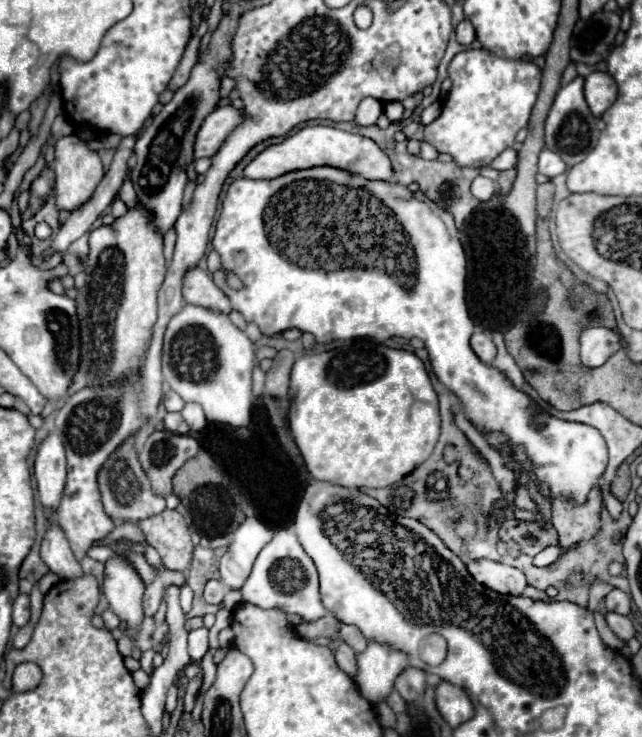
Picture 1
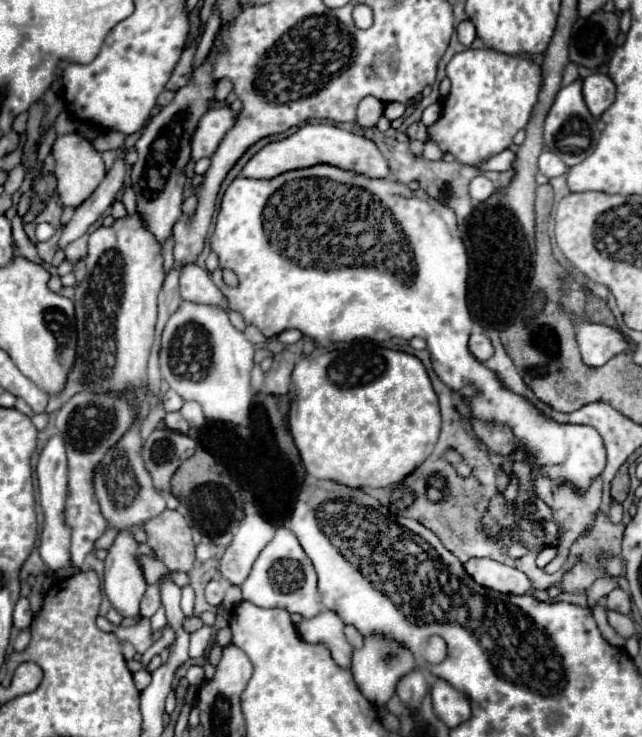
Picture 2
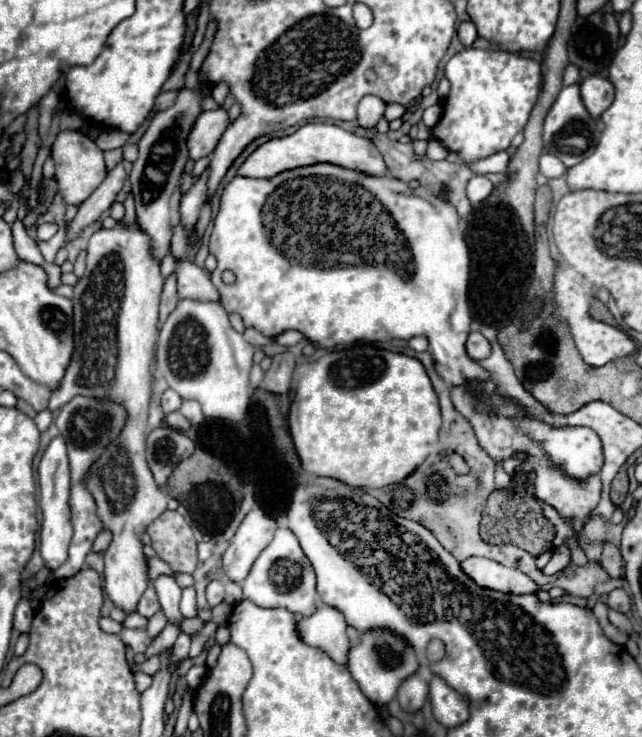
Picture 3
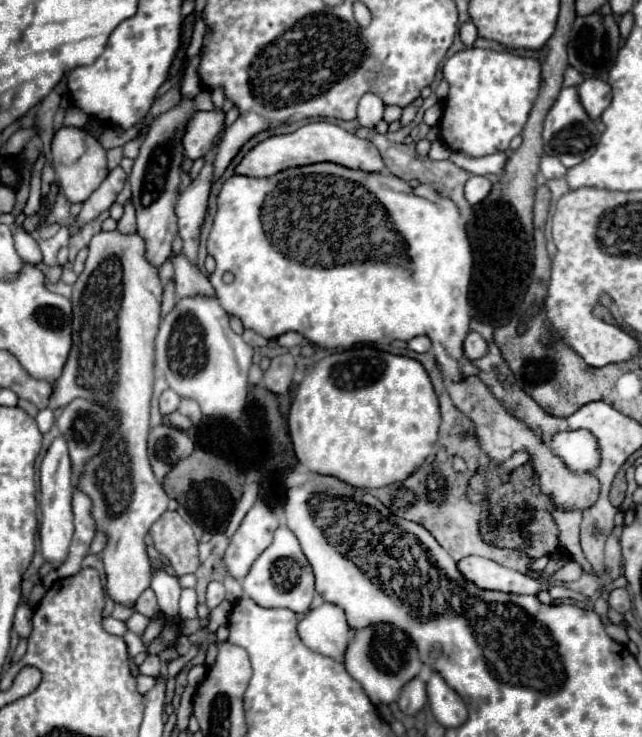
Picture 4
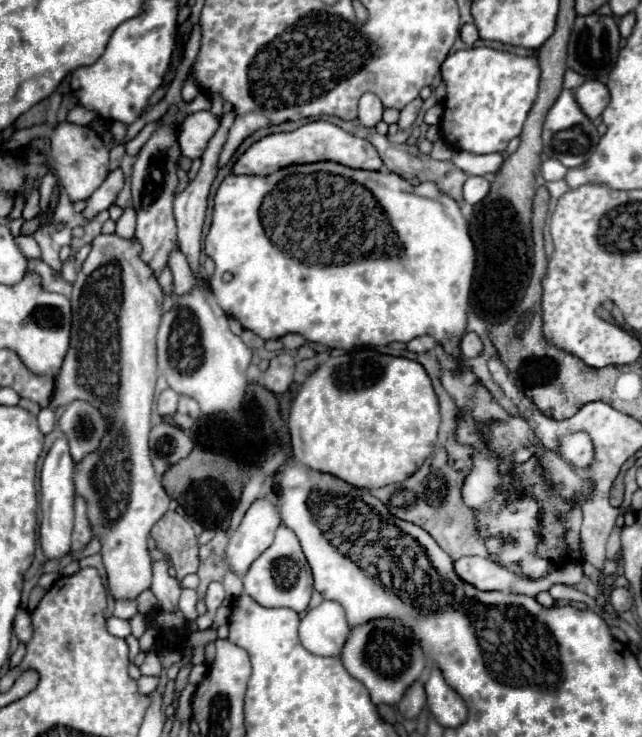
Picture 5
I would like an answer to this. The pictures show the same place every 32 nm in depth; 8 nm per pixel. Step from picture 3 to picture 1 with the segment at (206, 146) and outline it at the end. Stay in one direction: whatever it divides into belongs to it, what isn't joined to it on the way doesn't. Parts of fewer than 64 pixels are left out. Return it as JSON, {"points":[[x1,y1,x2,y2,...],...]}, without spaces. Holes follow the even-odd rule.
{"points":[[232,104,216,108,204,120,204,124,196,136,194,156,196,158,202,158,202,156,212,158,220,150,224,140,242,124,242,120,244,120,244,112,234,108]]}

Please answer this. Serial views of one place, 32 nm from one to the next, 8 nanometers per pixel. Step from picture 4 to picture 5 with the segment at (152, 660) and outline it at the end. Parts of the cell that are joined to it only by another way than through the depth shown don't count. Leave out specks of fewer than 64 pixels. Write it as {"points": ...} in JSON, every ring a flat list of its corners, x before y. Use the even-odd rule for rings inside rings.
{"points":[[148,652,144,664,140,666,140,672,142,672,144,676,160,676,160,672,162,672,162,664,160,664,160,660,158,660,158,654]]}

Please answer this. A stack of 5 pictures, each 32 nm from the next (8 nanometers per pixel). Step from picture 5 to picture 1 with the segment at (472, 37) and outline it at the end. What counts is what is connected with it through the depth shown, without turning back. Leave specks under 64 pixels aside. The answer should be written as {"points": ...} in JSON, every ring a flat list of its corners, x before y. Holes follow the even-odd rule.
{"points":[[462,20,458,26,456,26,456,40,462,44,462,46,470,46,470,42,476,38,474,34,474,26,470,24,470,20]]}

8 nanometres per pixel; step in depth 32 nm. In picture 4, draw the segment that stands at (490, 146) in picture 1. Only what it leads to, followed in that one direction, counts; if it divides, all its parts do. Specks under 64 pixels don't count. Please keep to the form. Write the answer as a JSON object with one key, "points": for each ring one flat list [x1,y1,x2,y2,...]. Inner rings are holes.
{"points":[[466,48,456,52,444,64,444,78,450,84,450,92,444,104,444,116,438,124,438,138,454,152,462,152,470,158,488,156,508,150,510,140,518,136,528,120,540,88,540,62,536,58,516,56,512,52,494,52,484,48]]}

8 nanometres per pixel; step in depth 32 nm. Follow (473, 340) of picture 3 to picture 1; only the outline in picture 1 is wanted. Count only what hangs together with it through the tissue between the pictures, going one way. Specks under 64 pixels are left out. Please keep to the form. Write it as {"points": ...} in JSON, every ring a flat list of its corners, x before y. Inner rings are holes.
{"points":[[482,330,474,332,474,336,472,336,472,348,474,348,476,356,482,362,486,362,486,364,490,364,494,360,494,356,496,356,496,346,494,346,492,338,486,332,482,332]]}

